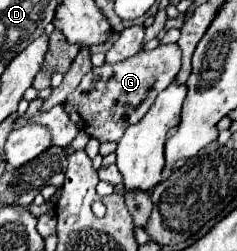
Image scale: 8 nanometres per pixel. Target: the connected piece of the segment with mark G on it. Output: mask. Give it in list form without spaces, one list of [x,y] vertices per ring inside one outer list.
[[[159,44],[155,50],[143,50],[123,62],[103,64],[93,68],[73,94],[65,100],[63,108],[79,130],[97,138],[99,142],[119,140],[129,124],[135,124],[151,108],[157,94],[165,90],[181,68],[181,52],[177,44]]]

